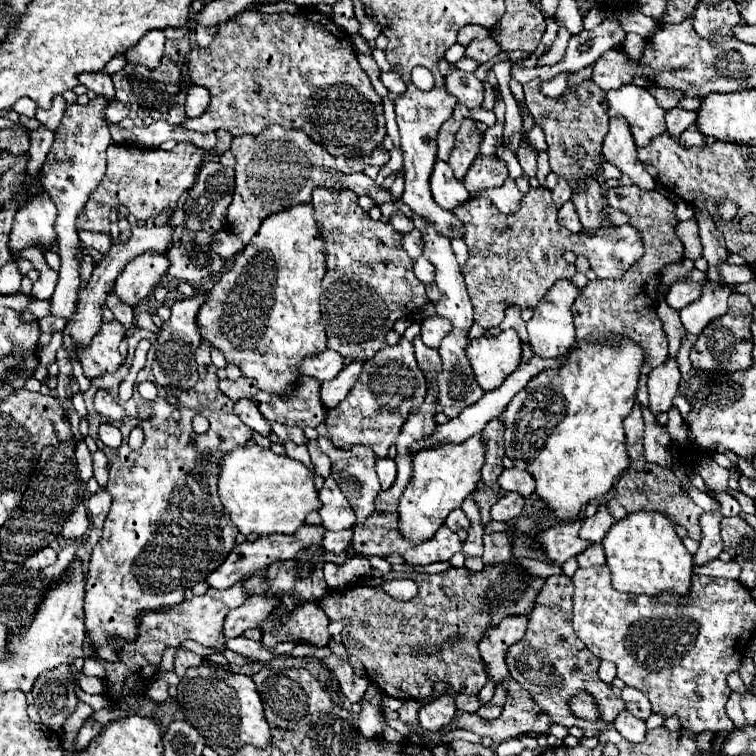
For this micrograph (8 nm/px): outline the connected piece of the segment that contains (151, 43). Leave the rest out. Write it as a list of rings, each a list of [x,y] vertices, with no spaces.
[[[161,30],[147,32],[129,52],[125,52],[127,62],[143,64],[147,70],[153,70],[159,66],[163,58],[163,46],[165,46],[165,34]]]

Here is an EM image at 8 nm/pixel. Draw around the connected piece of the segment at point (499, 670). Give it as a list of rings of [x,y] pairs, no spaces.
[[[509,616],[509,620],[501,620],[497,628],[487,630],[485,638],[479,644],[481,660],[485,666],[485,672],[495,682],[495,686],[509,674],[505,666],[505,656],[509,652],[509,646],[519,642],[527,628],[527,616],[521,620],[521,616]]]

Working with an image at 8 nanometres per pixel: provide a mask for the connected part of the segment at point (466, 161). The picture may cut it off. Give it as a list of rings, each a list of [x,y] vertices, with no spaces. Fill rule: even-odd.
[[[463,120],[461,128],[457,130],[457,136],[455,136],[455,148],[453,148],[451,158],[449,158],[449,166],[453,168],[453,174],[459,180],[467,174],[469,166],[477,158],[481,140],[483,140],[483,134],[477,132],[475,122],[473,120]]]

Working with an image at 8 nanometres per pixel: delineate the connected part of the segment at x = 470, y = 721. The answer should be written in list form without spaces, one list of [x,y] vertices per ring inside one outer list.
[[[505,678],[501,684],[505,684],[509,688],[509,696],[507,696],[507,702],[505,702],[505,708],[501,712],[501,716],[497,720],[483,720],[477,712],[463,712],[463,710],[457,710],[455,712],[455,718],[451,724],[447,724],[445,728],[439,730],[439,734],[447,734],[449,730],[471,730],[479,736],[489,736],[493,742],[505,742],[509,738],[519,738],[519,736],[525,736],[525,734],[545,734],[551,726],[551,720],[549,716],[545,716],[545,712],[541,712],[541,708],[537,708],[537,704],[533,704],[531,696],[513,680],[513,678]]]

